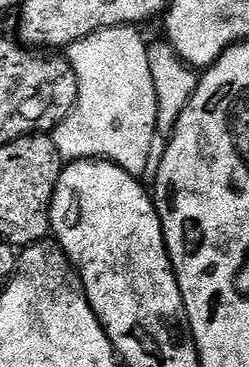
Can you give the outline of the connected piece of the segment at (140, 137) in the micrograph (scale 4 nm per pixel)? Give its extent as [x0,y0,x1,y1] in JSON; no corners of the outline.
[53,26,157,177]

